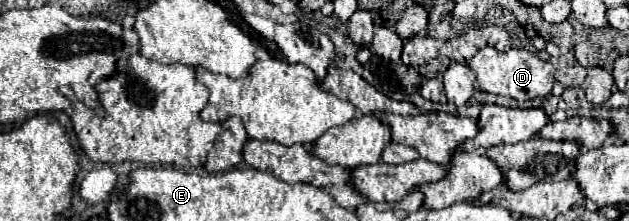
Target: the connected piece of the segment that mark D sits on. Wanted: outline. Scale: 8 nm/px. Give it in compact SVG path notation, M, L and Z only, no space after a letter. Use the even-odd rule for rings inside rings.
M493 46L481 48L469 62L469 68L475 72L475 88L491 94L511 96L515 100L531 100L537 96L545 96L551 92L553 84L553 64L541 60L537 54L525 48L511 48L507 52L499 52Z

